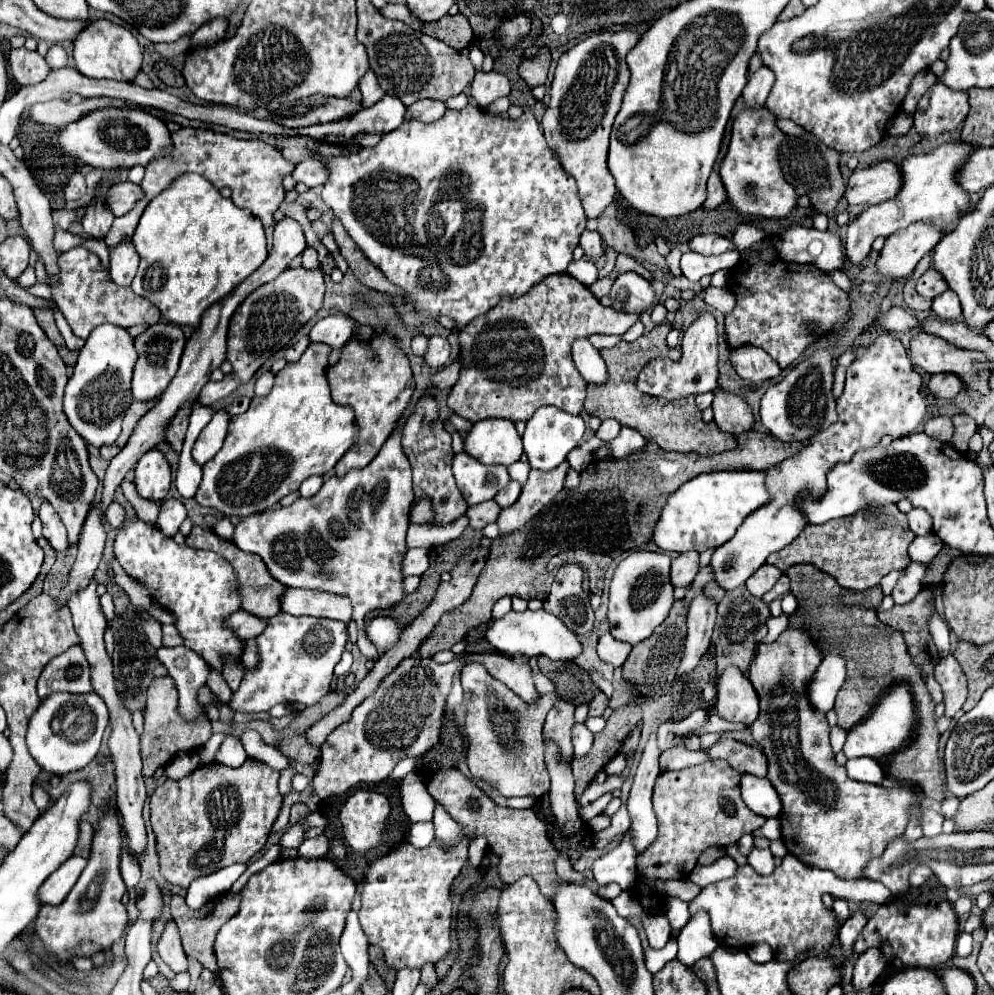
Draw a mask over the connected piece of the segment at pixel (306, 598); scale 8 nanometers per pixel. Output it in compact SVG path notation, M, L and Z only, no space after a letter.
M286 589L280 599L280 609L290 615L328 617L348 623L350 621L350 599L340 595L328 595L322 591L308 589Z

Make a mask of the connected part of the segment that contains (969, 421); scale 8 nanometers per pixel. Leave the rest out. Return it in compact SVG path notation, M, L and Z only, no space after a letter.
M962 413L954 415L952 421L954 421L954 435L952 435L950 443L952 443L960 453L966 453L966 451L968 451L968 441L970 441L970 437L978 431L978 425L976 425L976 421L974 421L970 415L962 415Z

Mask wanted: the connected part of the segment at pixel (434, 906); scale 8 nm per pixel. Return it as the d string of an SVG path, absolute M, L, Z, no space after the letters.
M464 835L454 847L442 847L434 839L428 847L418 849L404 841L394 851L374 859L364 875L360 925L368 937L368 943L378 945L384 951L384 959L390 967L422 969L426 963L436 965L450 953L450 925L452 925L452 901L450 891L454 877L460 875L468 861L470 837Z

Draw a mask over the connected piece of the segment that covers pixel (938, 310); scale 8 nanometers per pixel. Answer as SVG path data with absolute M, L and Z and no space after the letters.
M944 291L940 297L936 297L932 301L932 311L936 313L936 317L940 317L942 321L958 321L962 315L962 307L958 301L958 295L954 291Z

